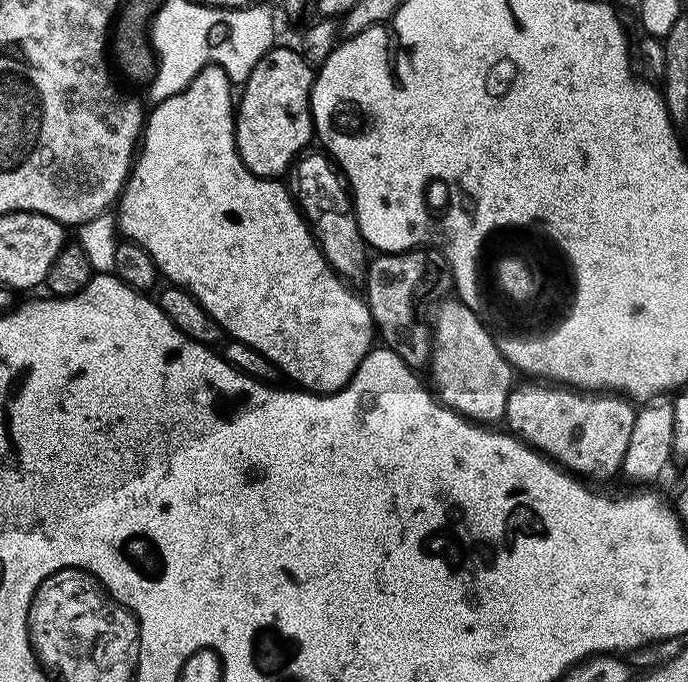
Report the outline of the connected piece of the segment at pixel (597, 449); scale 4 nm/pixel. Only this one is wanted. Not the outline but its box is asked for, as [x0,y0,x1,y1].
[503,382,637,481]

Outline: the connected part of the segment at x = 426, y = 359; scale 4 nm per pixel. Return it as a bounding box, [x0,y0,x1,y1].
[366,246,450,370]

